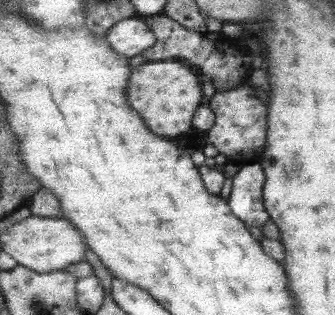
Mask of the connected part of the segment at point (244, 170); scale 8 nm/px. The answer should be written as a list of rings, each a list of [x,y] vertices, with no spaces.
[[[257,162],[232,168],[231,191],[227,197],[230,212],[246,226],[260,229],[269,219],[262,204],[265,172]]]

